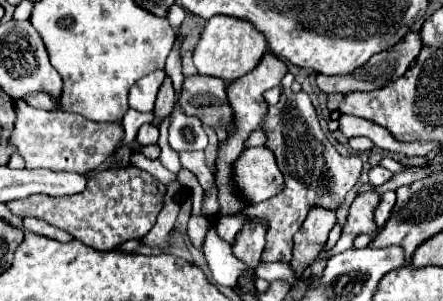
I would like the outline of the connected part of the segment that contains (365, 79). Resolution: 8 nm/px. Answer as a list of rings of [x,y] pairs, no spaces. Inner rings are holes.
[[[409,31],[395,47],[381,51],[377,55],[373,55],[363,67],[359,67],[359,71],[353,71],[351,75],[335,75],[335,77],[327,77],[327,75],[317,75],[317,87],[323,93],[349,93],[349,91],[373,91],[373,89],[381,89],[387,83],[399,79],[413,63],[413,59],[419,55],[421,49],[421,41],[419,41],[419,33]]]

